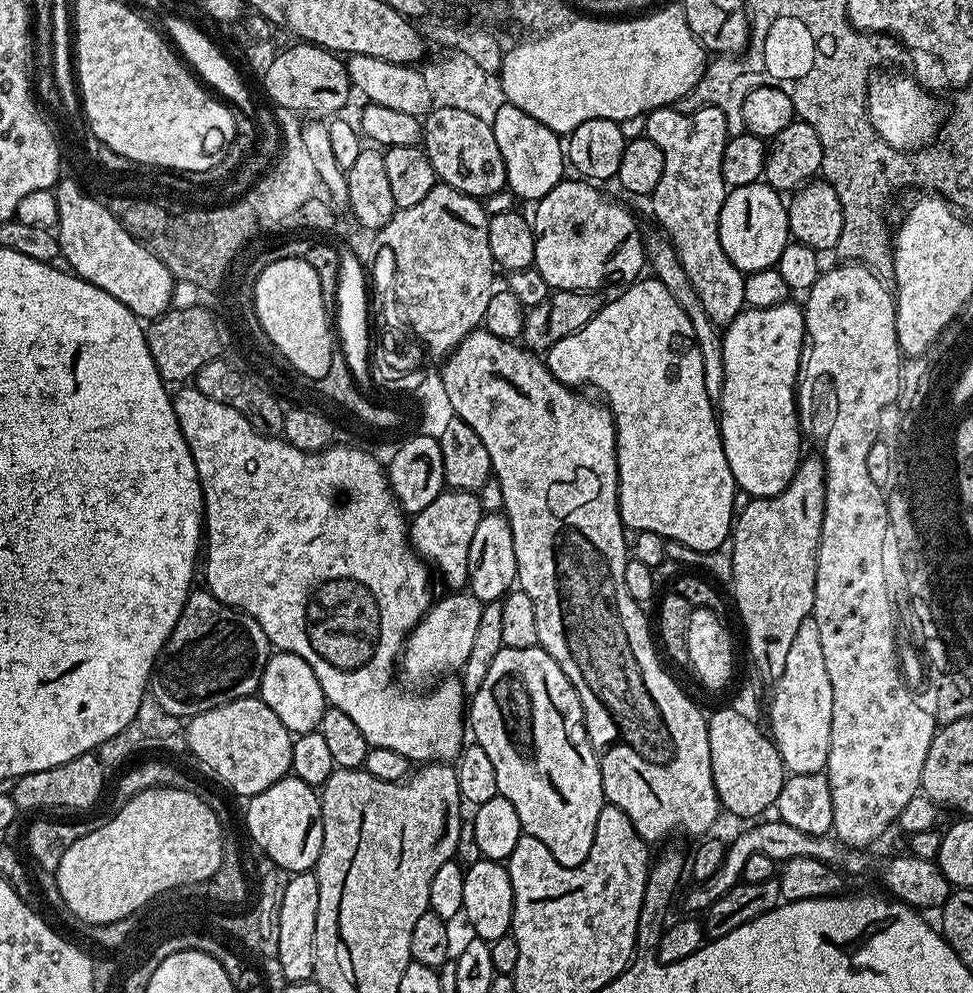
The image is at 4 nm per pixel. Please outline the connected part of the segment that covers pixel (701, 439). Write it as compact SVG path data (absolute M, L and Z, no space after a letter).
M655 278L637 279L623 289L621 296L616 296L605 303L604 308L596 317L590 318L581 329L570 334L561 341L554 342L546 353L546 363L554 378L558 378L567 385L593 384L596 388L604 391L603 399L612 410L612 416L616 419L616 469L620 475L620 517L625 529L636 532L657 532L664 537L665 541L673 542L677 540L680 544L685 544L685 549L693 552L711 554L715 548L720 548L729 543L730 533L734 523L734 513L737 511L734 506L734 498L738 491L736 479L730 470L730 462L726 462L726 454L722 446L720 437L720 426L718 423L718 412L714 407L714 402L708 397L706 382L702 378L702 354L696 348L694 338L694 326L678 306L674 294L662 286L662 282Z

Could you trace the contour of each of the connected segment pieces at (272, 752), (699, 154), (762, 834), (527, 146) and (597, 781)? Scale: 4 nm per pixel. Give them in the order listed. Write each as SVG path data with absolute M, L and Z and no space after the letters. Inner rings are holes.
M247 696L246 698L238 698L234 702L226 702L222 706L218 706L214 710L206 710L202 714L191 717L186 724L186 734L188 730L188 748L229 788L232 792L237 792L243 798L251 798L262 794L262 790L266 790L266 786L274 786L274 782L278 782L282 777L289 775L292 771L292 741L293 733L289 732L286 726L282 726L282 722L278 722L278 714L274 714L274 710L270 710L270 706L266 706L266 702L262 702L256 696Z
M657 106L647 113L644 135L662 150L662 182L652 192L650 203L663 235L676 247L702 306L718 326L727 326L743 312L744 277L722 250L718 222L722 214L726 185L722 178L722 154L729 142L727 120L722 110L704 107L693 113L679 113L675 106Z
M778 818L768 819L761 819L759 822L748 826L753 826L753 828L748 828L745 832L738 833L733 838L732 844L730 840L724 850L722 866L718 866L718 870L714 870L714 874L710 874L710 878L693 883L691 885L693 888L684 897L682 897L683 895L679 897L678 904L681 904L688 911L685 913L703 914L707 912L710 905L718 902L718 898L722 898L722 894L726 894L735 884L741 883L746 862L753 854L766 854L766 858L777 862L792 860L796 856L801 856L802 858L818 858L830 865L837 863L836 848L838 849L838 844L831 835L818 837L802 834L802 830L797 830L796 827L789 826L787 822L782 822Z
M507 102L498 110L491 126L494 142L498 142L498 150L502 150L502 162L506 166L507 191L517 201L539 202L565 179L566 148L562 140L559 140L561 137L550 130L550 126L538 122L538 118L530 118L526 110Z
M539 646L503 648L498 654L494 654L494 662L490 662L490 671L482 681L482 686L470 698L470 732L471 735L472 732L476 735L473 736L474 743L482 746L482 750L486 750L486 755L489 756L490 762L494 766L494 778L498 778L498 793L506 798L506 802L510 802L510 806L514 806L521 829L527 835L538 838L538 842L542 842L542 846L546 846L546 850L550 850L550 854L554 854L554 858L562 866L576 868L582 862L586 862L586 858L590 854L590 846L594 846L594 830L598 822L598 814L604 809L606 801L602 786L602 774L600 773L600 757L592 748L588 731L584 725L582 702L578 698L570 678L566 678L566 674L562 674L562 666L558 666L558 662L554 662L554 658L550 658L550 654L546 654L546 650Z

